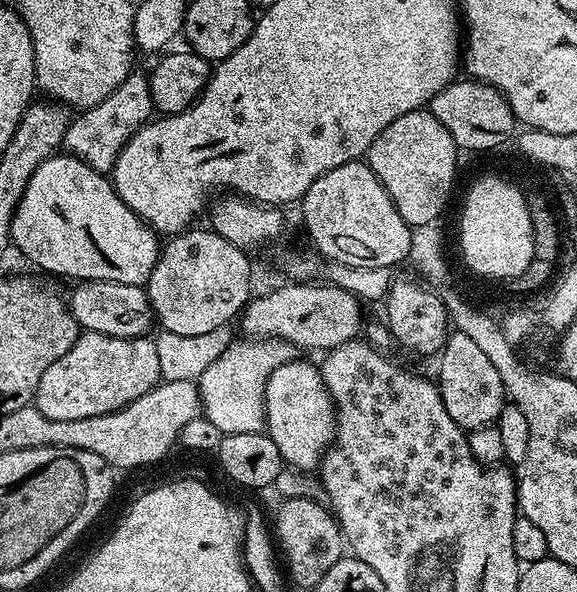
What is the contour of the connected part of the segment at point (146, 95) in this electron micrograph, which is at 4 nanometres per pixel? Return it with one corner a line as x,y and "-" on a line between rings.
134,70
113,93
103,98
103,102
99,102
93,108
84,109
70,119
63,145
64,151
87,162
87,166
91,166
99,173
112,173
115,162
129,139
144,124
149,123
154,112
149,77
144,71
141,73
140,70

